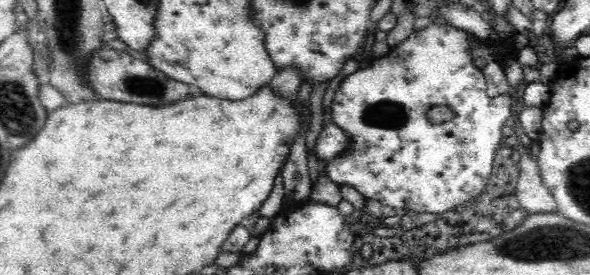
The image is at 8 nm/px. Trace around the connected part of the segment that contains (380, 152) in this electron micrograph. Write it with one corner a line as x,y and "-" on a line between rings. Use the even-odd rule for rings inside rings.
429,22
429,25
423,27
421,31
414,31
407,40
387,51
386,55
371,61
366,69
357,70
355,73
351,73
351,75
347,75
339,84
339,89
335,92
333,103
331,103
331,116
333,116
333,123
350,135
351,145
341,155
327,161
327,171
325,171
327,178
339,185
347,184
352,186
366,198
375,199
375,201
379,201
383,205
389,205
389,207
393,207
398,212
404,209
406,211
439,215
443,212
451,211
454,207
464,204
472,198
482,198
482,190
487,186
493,172
495,153
497,153
499,143
503,139
501,134
503,133
503,125
511,117
513,99
508,93
497,97
489,97
487,95
485,75
473,63
471,39
473,39
473,34
447,24
447,22
-
435,105
451,107
451,110
455,113
455,118
452,121
445,121
445,123
441,124
435,124
427,120
427,111
431,107
435,107

